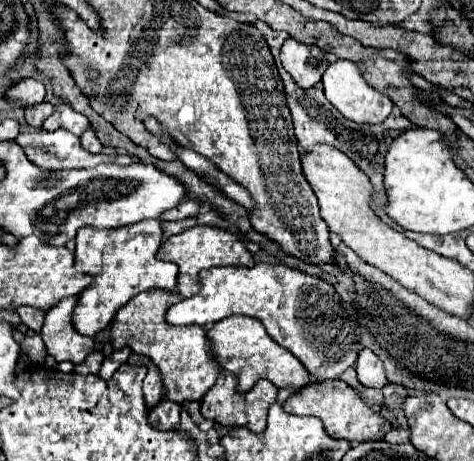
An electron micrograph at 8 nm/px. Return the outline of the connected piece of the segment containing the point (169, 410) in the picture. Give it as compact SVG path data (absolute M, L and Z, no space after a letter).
M161 400L161 402L149 412L149 424L157 426L159 430L177 428L177 424L179 424L179 412L181 412L181 406L177 406L175 402L165 402L165 400Z

